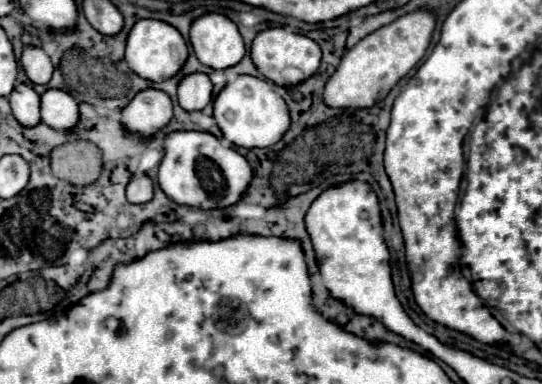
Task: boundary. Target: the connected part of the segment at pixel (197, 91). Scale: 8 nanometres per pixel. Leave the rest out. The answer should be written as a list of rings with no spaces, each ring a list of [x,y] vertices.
[[[189,74],[179,84],[179,106],[185,112],[203,110],[213,98],[213,84],[207,74]]]

